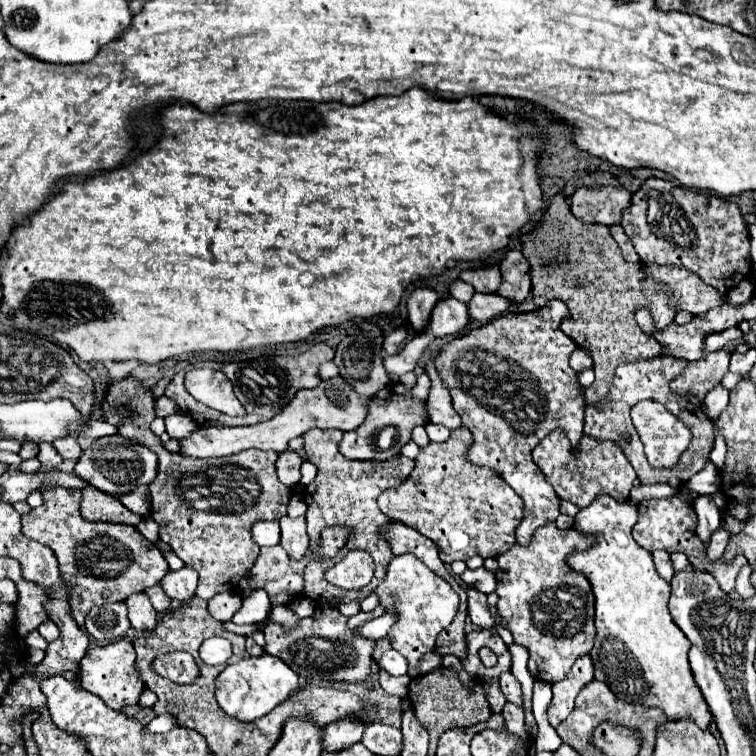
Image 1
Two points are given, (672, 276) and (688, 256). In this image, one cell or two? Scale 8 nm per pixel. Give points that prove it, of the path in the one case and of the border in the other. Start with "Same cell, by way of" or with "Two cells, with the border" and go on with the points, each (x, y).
Two cells, with the border (641, 262), (683, 267), (698, 275), (704, 283), (717, 289), (719, 294), (724, 295)

